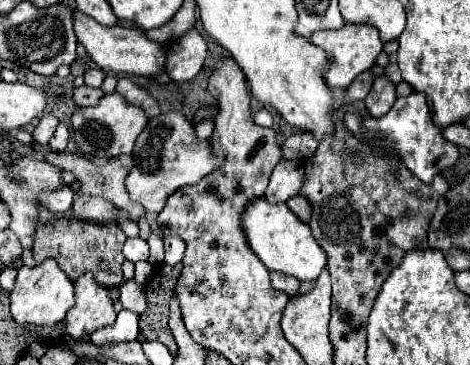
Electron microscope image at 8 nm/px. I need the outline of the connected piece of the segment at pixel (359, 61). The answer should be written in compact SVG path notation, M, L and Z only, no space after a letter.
M346 24L342 30L320 30L310 36L310 42L324 48L330 58L330 68L326 72L326 82L330 88L348 88L358 74L370 70L376 64L376 58L382 52L378 30L366 24Z

